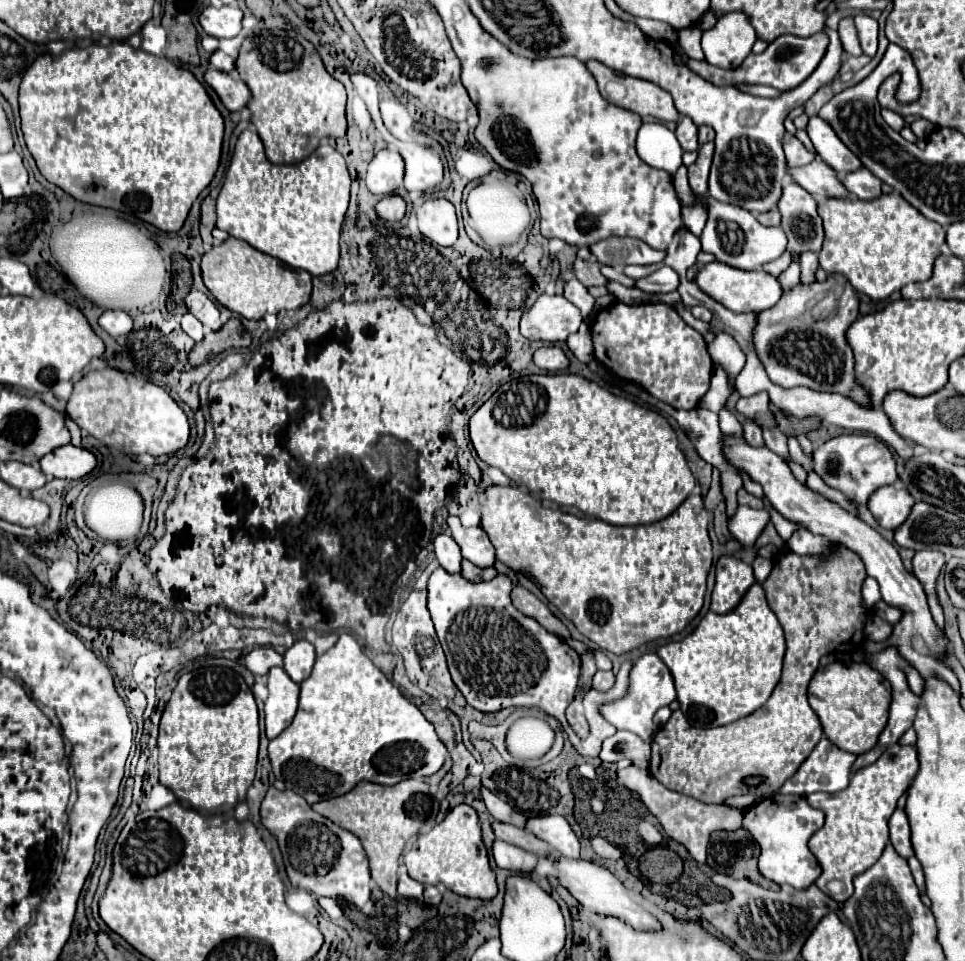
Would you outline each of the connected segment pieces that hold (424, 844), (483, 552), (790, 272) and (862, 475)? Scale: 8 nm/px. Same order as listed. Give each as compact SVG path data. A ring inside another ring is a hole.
M457 805L429 833L419 835L411 849L403 853L403 863L409 875L423 885L443 885L457 895L477 899L493 899L497 895L497 881L489 867L479 817L471 805Z
M449 517L447 525L467 561L477 567L491 567L495 563L495 549L481 527L463 527L459 517Z
M793 259L791 265L787 268L787 271L783 273L781 277L781 287L783 287L783 293L787 293L793 285L799 283L799 261Z
M857 433L857 435L839 435L839 437L833 437L829 441L825 441L821 447L815 449L813 453L813 467L815 467L815 473L833 489L839 489L847 499L855 501L857 505L867 505L871 493L875 493L875 489L879 487L885 487L885 485L893 485L899 477L897 477L897 469L895 469L895 459L893 455L889 453L889 449L877 439L877 437L871 437L871 435L865 435L865 433ZM865 445L877 445L883 449L883 459L875 461L875 463L861 463L857 459L857 451Z

